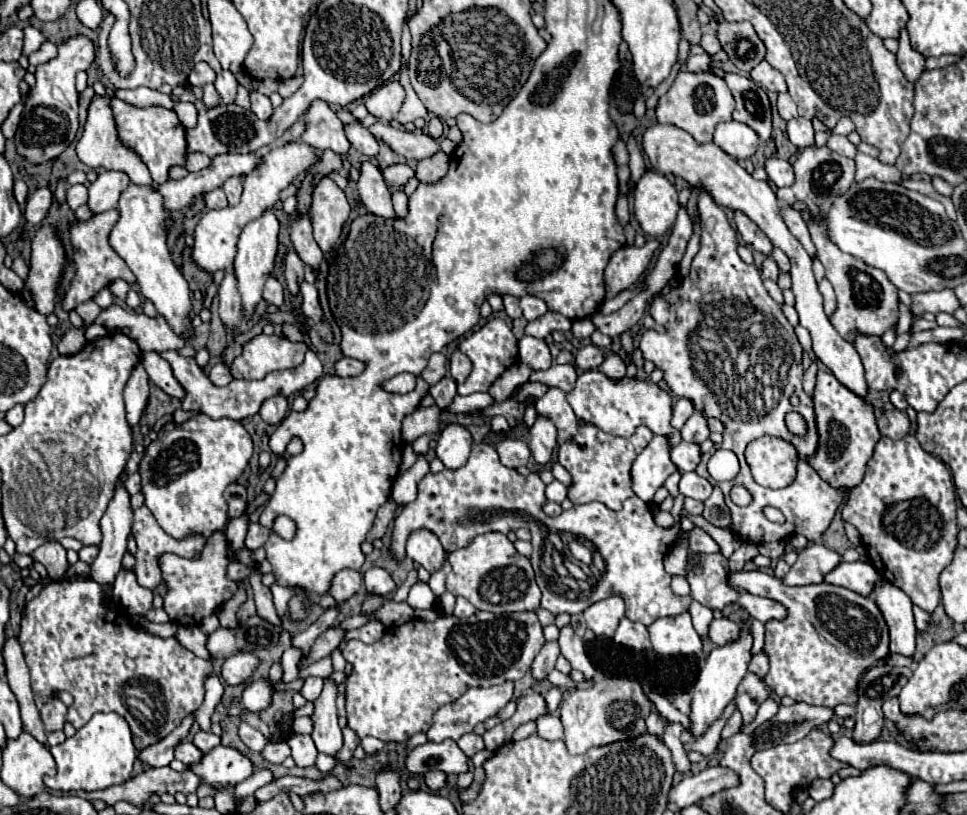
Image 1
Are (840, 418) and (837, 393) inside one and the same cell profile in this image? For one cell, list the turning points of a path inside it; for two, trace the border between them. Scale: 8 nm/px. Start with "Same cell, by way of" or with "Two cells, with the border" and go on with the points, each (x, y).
Same cell, by way of (846, 405)

